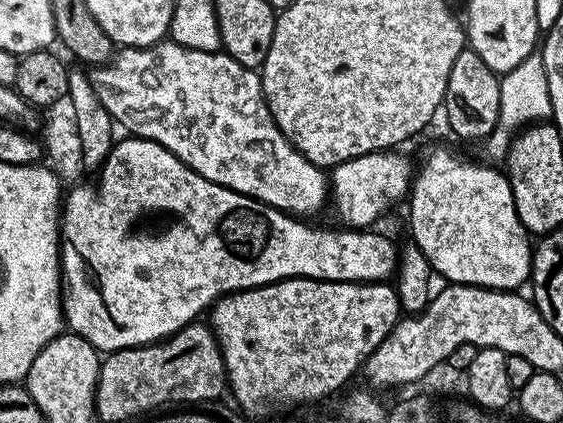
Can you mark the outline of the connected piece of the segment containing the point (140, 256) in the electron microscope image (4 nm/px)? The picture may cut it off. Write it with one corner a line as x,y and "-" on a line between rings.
140,138
118,139
109,156
99,169
97,188
93,184
81,184
68,189
63,200
60,235
63,237
61,262
63,265
63,320
70,333
82,336
102,354
118,352
124,348
141,348
145,344
156,344
167,336
174,336
180,328
194,323
201,311
212,309
222,296
241,294
251,288
262,288
264,284
274,284
280,280
294,280
302,276
308,280
327,282
347,282
348,284
380,284
388,281
396,273
399,253
397,248
377,230
358,230
346,227
345,232
333,228
312,228
309,222
279,208
272,208
261,200
252,200
230,188
219,186
191,170
175,154
171,154
159,142

